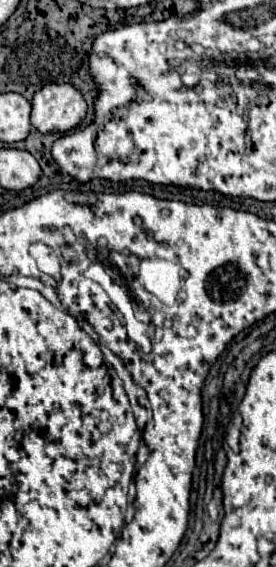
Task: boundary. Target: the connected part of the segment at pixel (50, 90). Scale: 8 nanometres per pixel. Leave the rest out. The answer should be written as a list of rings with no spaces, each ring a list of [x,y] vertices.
[[[49,84],[35,92],[31,124],[39,132],[67,132],[87,116],[87,102],[73,84]]]

